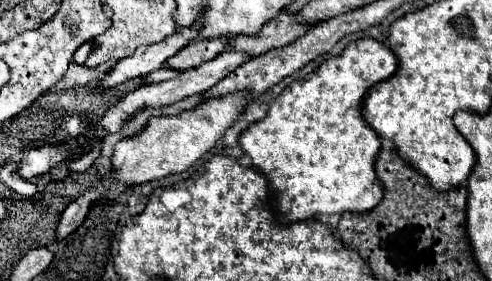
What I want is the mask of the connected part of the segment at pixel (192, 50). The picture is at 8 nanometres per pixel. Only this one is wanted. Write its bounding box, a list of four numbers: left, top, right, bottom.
[167,38,233,70]

